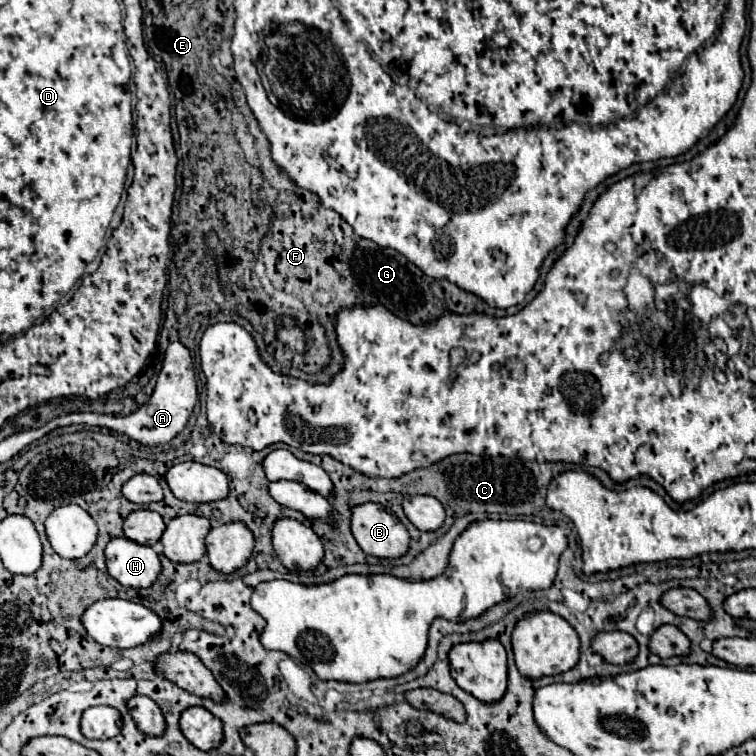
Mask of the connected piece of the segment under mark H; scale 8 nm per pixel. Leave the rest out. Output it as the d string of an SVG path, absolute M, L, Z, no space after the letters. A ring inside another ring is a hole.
M126 537L106 545L106 565L116 581L134 589L150 587L162 571L160 557L152 547L138 545Z

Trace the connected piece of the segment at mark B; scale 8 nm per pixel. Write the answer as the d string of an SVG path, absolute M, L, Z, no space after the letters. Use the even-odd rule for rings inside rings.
M364 503L352 509L352 533L366 555L398 559L410 549L406 527L382 505Z

